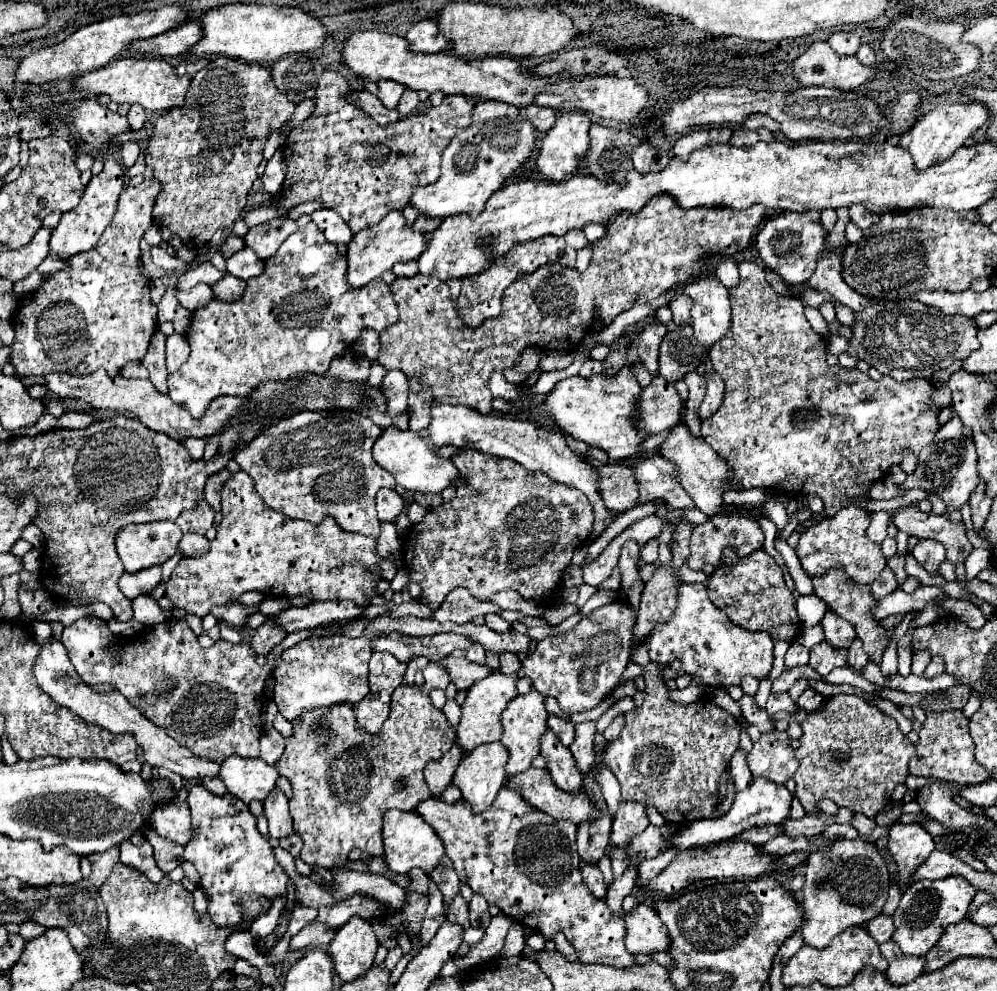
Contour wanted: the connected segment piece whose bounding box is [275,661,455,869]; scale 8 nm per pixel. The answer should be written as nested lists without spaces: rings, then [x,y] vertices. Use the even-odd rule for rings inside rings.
[[[433,661],[431,665],[427,665],[425,669],[425,683],[423,687],[417,687],[417,685],[407,685],[405,681],[395,689],[393,697],[391,697],[391,711],[389,711],[389,717],[387,721],[383,723],[383,729],[379,733],[375,733],[375,737],[371,737],[371,733],[363,733],[363,729],[359,729],[359,725],[355,725],[355,705],[333,705],[331,709],[313,709],[313,711],[307,711],[303,713],[301,717],[297,717],[293,721],[293,735],[285,739],[285,749],[283,749],[283,757],[279,757],[279,761],[275,763],[275,769],[279,769],[279,775],[281,777],[287,777],[291,787],[293,787],[293,797],[289,799],[289,811],[291,811],[291,817],[293,817],[293,823],[295,823],[295,829],[299,833],[299,837],[303,839],[303,849],[301,849],[301,859],[307,863],[307,865],[319,865],[319,867],[325,867],[325,869],[333,869],[333,867],[341,867],[347,863],[347,853],[353,849],[353,847],[359,847],[361,851],[369,853],[371,857],[375,855],[383,855],[383,845],[381,845],[381,817],[387,809],[401,809],[401,811],[413,811],[415,805],[419,801],[425,801],[429,797],[429,789],[425,785],[425,777],[423,777],[423,769],[427,765],[429,759],[441,759],[453,745],[455,745],[455,727],[447,721],[447,717],[443,715],[443,711],[439,711],[437,707],[433,707],[431,703],[431,697],[429,693],[433,689],[447,689],[449,685],[449,677],[447,677],[447,671],[443,669],[443,661]]]

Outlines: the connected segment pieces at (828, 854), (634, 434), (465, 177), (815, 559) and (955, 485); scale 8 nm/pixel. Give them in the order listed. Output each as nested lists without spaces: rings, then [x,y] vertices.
[[[857,839],[835,841],[831,849],[819,849],[819,853],[811,853],[805,861],[805,885],[801,891],[801,905],[805,911],[801,937],[805,945],[823,949],[847,927],[863,925],[877,917],[887,901],[889,885],[889,869],[873,843]]]
[[[621,369],[615,377],[593,375],[589,379],[575,375],[559,381],[539,405],[543,417],[555,423],[555,429],[573,439],[585,441],[591,447],[601,447],[607,451],[609,459],[629,459],[637,455],[639,443],[645,439],[645,433],[635,429],[635,403],[639,397],[639,383],[627,369]]]
[[[479,101],[473,109],[471,125],[459,129],[451,139],[441,159],[441,175],[435,183],[415,189],[409,205],[425,217],[449,217],[459,213],[477,215],[487,199],[503,185],[507,177],[531,155],[537,141],[537,131],[529,121],[519,119],[515,105],[499,101]]]
[[[849,505],[843,507],[835,517],[823,519],[821,523],[805,529],[795,547],[803,571],[809,577],[819,577],[831,569],[843,569],[859,585],[873,583],[885,567],[885,557],[881,553],[881,547],[867,539],[865,535],[867,527],[869,527],[869,513]]]
[[[953,417],[947,425],[943,425],[931,445],[923,447],[923,451],[919,453],[923,455],[923,463],[917,463],[915,473],[911,473],[907,477],[905,491],[919,487],[925,489],[929,493],[935,493],[943,499],[945,503],[945,513],[943,517],[951,517],[951,513],[961,511],[967,503],[969,503],[969,495],[973,493],[973,489],[979,485],[979,475],[977,475],[977,453],[975,453],[975,445],[971,441],[971,437],[965,437],[963,433],[963,423],[959,421],[959,417]]]

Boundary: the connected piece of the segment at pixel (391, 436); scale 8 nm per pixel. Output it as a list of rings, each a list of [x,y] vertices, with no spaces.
[[[387,427],[379,435],[379,439],[373,445],[373,459],[377,465],[381,465],[385,471],[389,471],[395,481],[405,487],[411,493],[441,493],[447,487],[457,487],[459,483],[467,483],[467,479],[459,473],[455,463],[451,459],[441,459],[435,449],[427,445],[427,441],[411,431],[411,429],[397,429]]]

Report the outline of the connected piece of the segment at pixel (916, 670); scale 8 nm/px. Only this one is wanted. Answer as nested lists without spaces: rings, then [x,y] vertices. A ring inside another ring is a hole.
[[[919,651],[919,653],[913,655],[911,673],[915,675],[922,675],[931,659],[932,658],[928,651]]]

